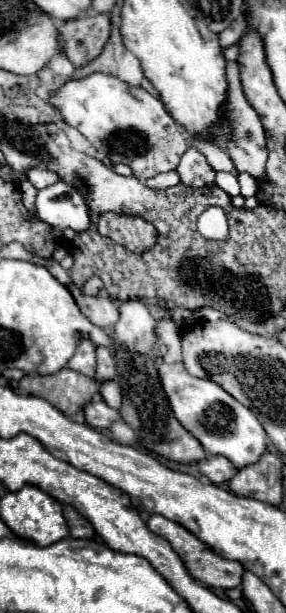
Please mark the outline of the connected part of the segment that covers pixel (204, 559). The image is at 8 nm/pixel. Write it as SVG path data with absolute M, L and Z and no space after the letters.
M150 515L150 519L148 519L146 525L150 527L150 531L154 531L158 537L166 539L166 541L174 547L174 551L176 551L178 557L182 559L184 567L186 567L186 569L190 571L190 575L192 575L196 581L200 581L202 585L212 587L212 589L230 589L230 587L238 587L238 585L242 583L242 573L244 573L242 563L230 561L230 559L224 559L224 557L216 555L216 553L210 551L198 537L194 537L190 531L186 531L182 525L170 521L170 519L162 517L162 515Z

